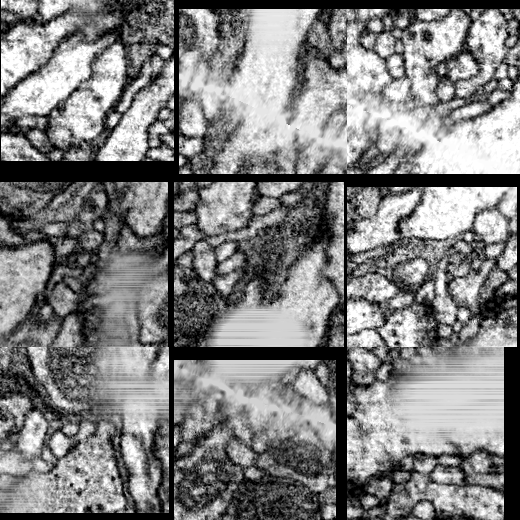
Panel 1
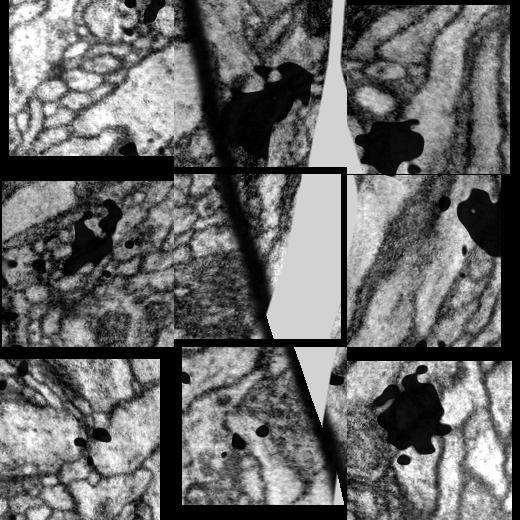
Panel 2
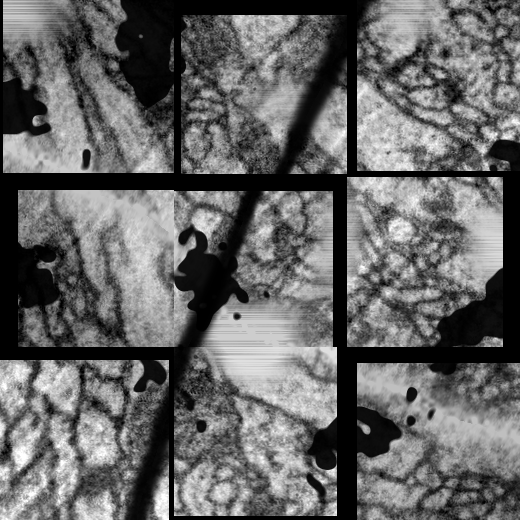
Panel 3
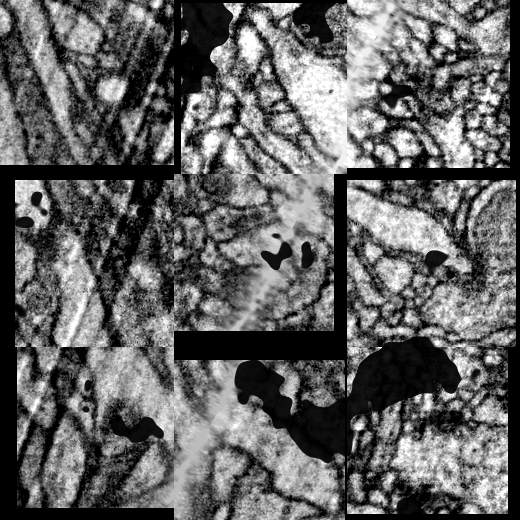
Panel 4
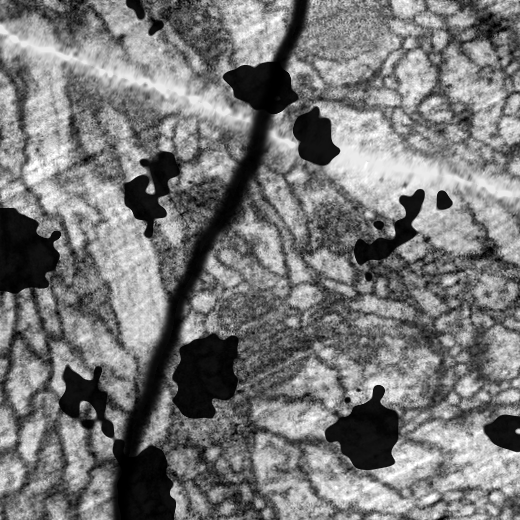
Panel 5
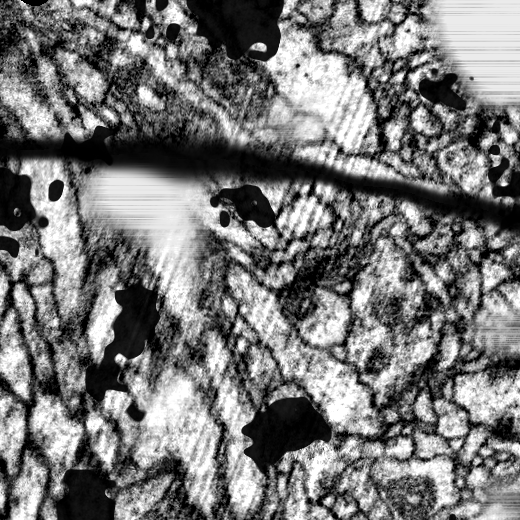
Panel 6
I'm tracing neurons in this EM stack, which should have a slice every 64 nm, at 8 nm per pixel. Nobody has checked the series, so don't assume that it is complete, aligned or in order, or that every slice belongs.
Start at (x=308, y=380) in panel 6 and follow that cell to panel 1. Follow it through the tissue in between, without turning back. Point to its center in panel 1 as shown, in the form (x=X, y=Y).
(x=5, y=59)

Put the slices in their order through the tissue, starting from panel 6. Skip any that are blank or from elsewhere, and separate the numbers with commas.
6, 4, 2, 3, 5, 1

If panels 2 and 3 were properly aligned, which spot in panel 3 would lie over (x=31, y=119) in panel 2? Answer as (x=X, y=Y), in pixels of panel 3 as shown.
(x=486, y=137)

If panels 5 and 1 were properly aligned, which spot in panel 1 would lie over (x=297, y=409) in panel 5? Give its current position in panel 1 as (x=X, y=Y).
(x=85, y=14)

